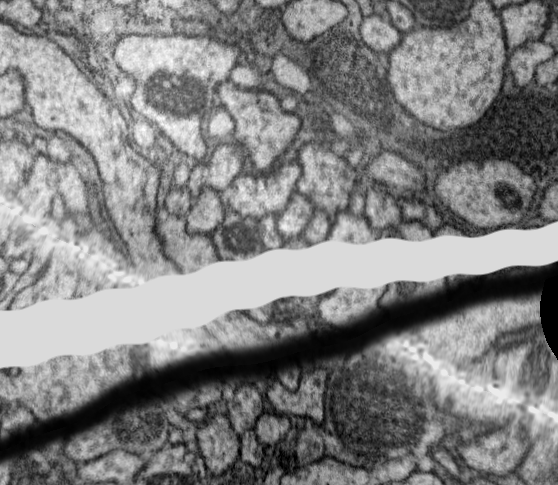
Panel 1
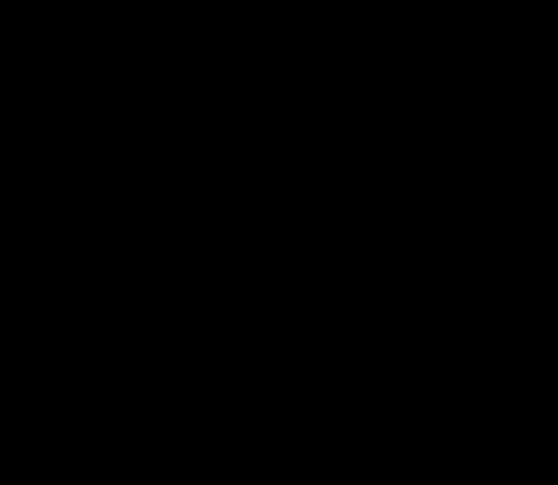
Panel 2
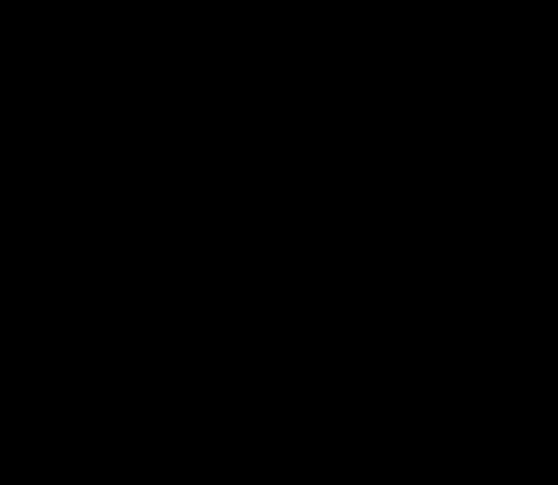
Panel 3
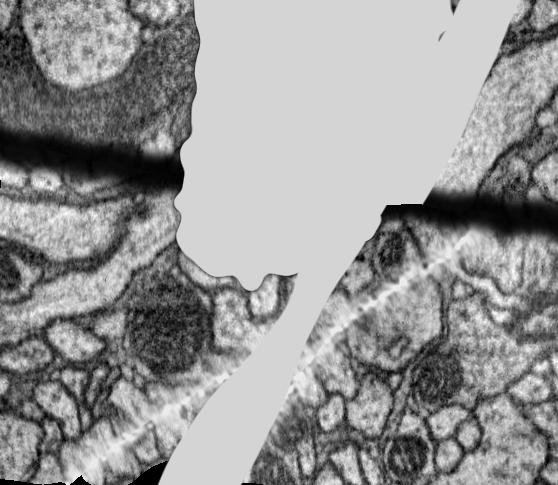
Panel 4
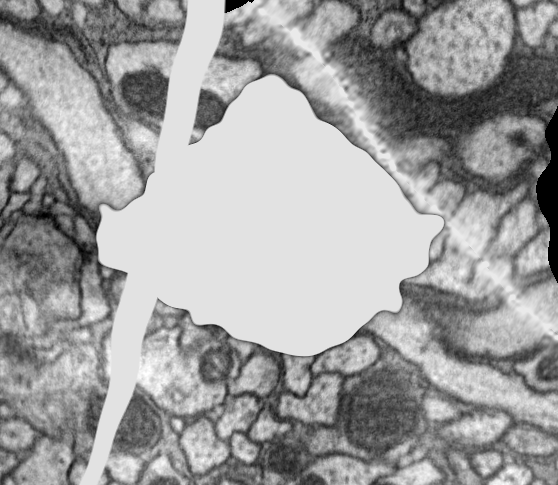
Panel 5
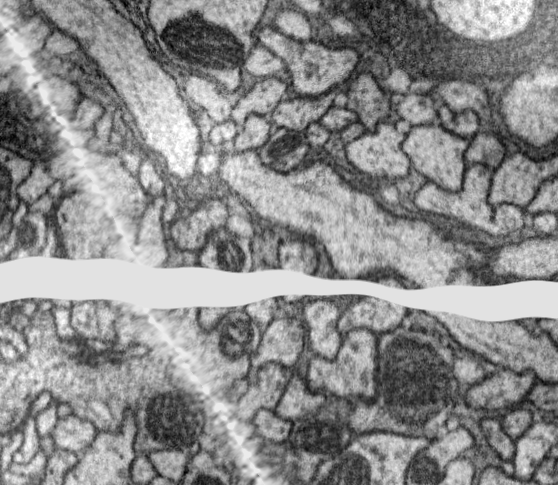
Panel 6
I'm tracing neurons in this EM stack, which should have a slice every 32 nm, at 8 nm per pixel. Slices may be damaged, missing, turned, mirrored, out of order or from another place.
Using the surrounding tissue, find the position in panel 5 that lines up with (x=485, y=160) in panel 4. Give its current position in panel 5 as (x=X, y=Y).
(x=65, y=133)

